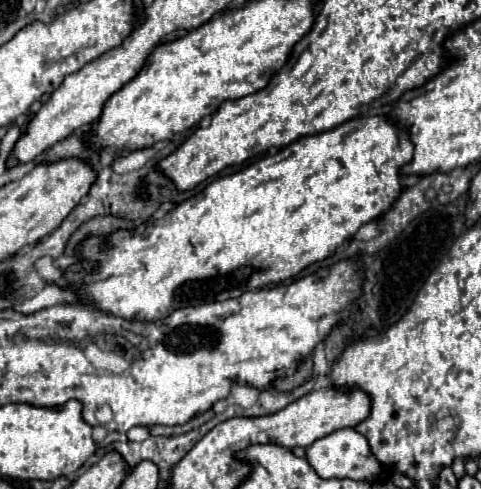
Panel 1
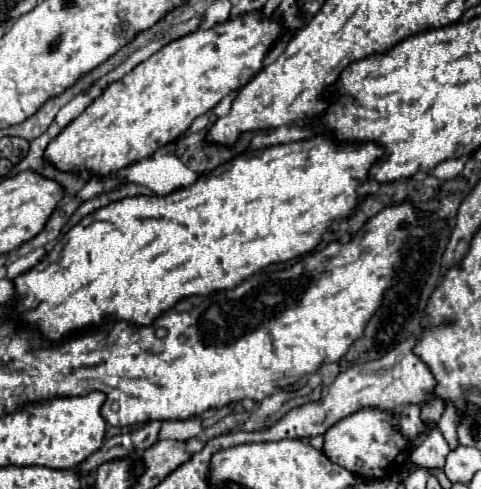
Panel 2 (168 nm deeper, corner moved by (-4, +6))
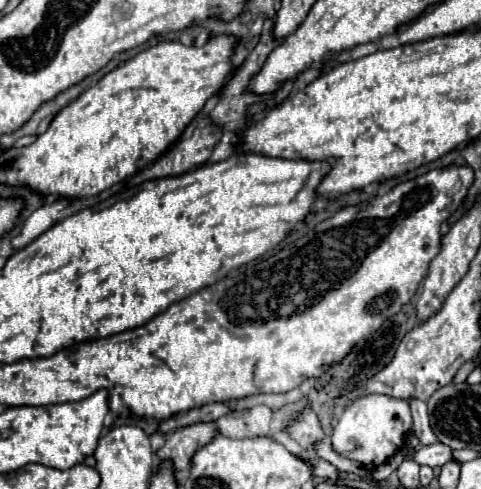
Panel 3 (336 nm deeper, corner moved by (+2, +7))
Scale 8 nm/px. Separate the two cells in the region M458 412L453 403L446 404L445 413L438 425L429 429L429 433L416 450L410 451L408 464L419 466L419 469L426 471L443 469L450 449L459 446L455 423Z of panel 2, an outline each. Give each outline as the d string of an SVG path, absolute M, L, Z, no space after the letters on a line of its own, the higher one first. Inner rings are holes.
M453 403L446 404L445 413L443 413L443 416L441 416L437 425L451 449L459 446L455 423L458 412L459 410L453 405Z
M438 426L429 429L429 433L417 446L416 450L410 451L408 464L419 466L419 469L443 469L446 456L451 447L438 429Z

